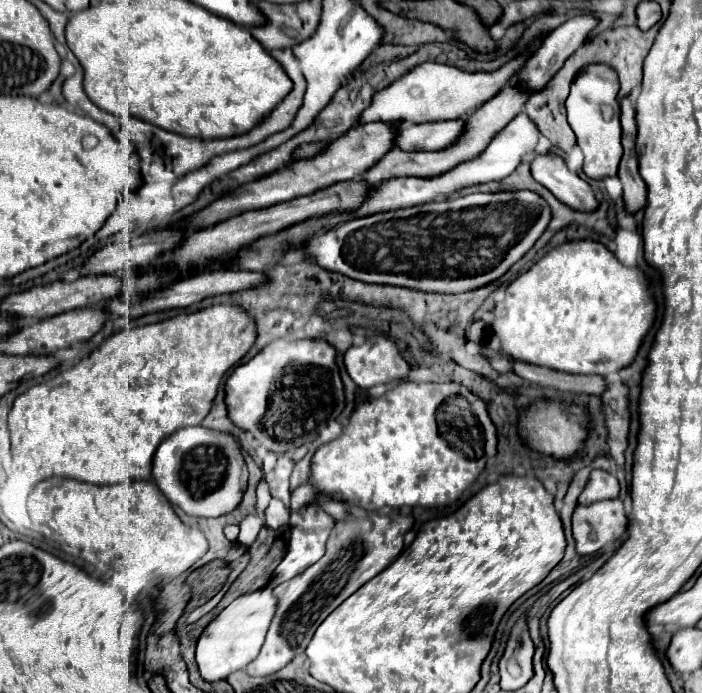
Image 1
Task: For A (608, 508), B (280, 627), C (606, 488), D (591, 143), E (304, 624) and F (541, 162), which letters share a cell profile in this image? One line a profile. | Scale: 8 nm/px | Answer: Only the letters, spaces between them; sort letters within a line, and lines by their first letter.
A
B E
C
D
F

